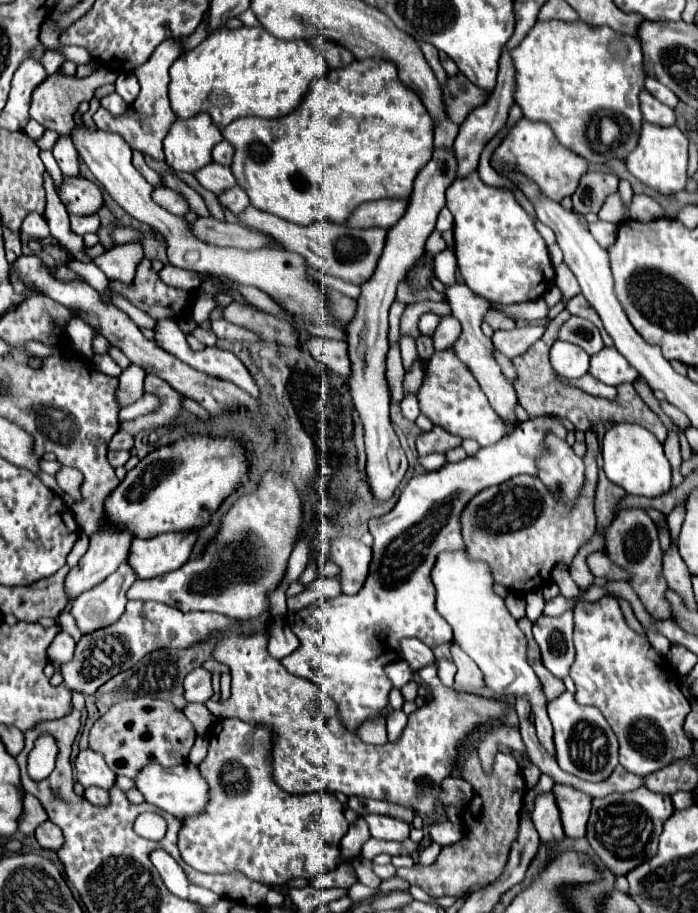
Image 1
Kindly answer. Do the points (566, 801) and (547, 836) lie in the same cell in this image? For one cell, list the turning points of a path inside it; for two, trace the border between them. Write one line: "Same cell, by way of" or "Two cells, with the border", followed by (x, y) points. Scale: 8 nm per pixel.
Two cells, with the border (552, 792), (555, 796), (557, 807), (560, 811), (561, 823), (566, 838)

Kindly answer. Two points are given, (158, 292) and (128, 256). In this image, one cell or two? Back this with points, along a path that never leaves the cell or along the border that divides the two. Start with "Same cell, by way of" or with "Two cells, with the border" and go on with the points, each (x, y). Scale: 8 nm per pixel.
Two cells, with the border (111, 281), (118, 281), (125, 285), (129, 285), (129, 283), (134, 282), (137, 267), (139, 267), (142, 258), (144, 258)

